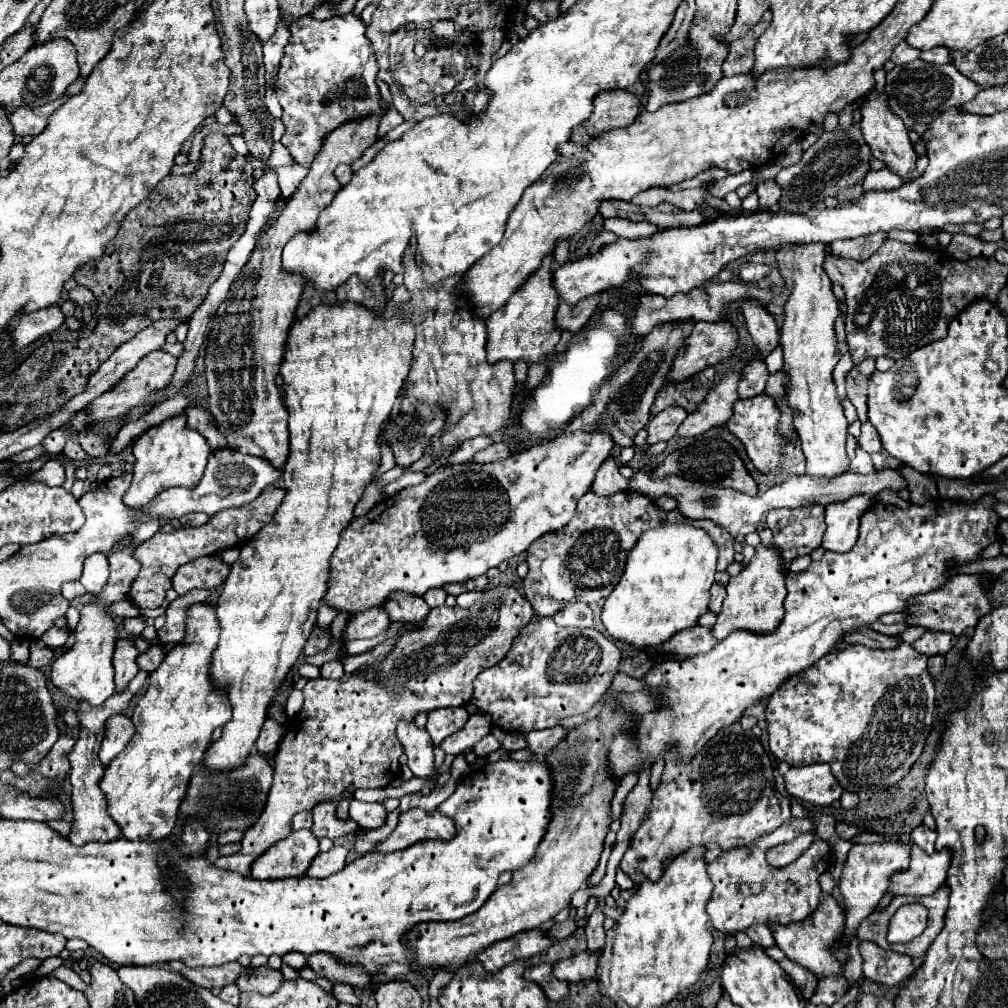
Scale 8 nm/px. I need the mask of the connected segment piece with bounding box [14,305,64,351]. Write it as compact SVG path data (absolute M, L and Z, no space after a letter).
M50 305L32 313L26 313L18 319L14 327L14 347L20 351L22 347L34 343L36 339L52 333L64 323L64 313L58 305Z

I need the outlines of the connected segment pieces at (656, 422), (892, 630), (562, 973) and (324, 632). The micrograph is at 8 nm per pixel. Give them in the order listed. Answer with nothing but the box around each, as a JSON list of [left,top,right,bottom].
[[648,405,686,445],[870,621,906,635],[552,951,598,983],[304,623,332,655]]

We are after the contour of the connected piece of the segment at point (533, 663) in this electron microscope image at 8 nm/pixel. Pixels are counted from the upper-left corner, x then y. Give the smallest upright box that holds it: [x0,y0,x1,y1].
[472,619,618,733]

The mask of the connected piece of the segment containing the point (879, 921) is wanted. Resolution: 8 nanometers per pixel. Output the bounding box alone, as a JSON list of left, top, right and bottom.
[858,897,914,949]

